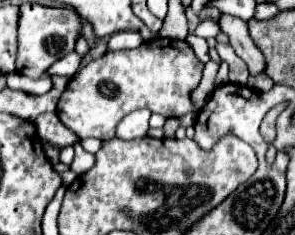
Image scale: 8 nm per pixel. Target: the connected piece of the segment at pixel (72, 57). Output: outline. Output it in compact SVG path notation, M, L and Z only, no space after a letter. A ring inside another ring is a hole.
M73 51L73 53L61 57L59 61L55 61L55 63L45 71L45 75L49 75L49 77L73 77L73 75L79 71L81 63L83 63L83 57L81 57L77 51Z

